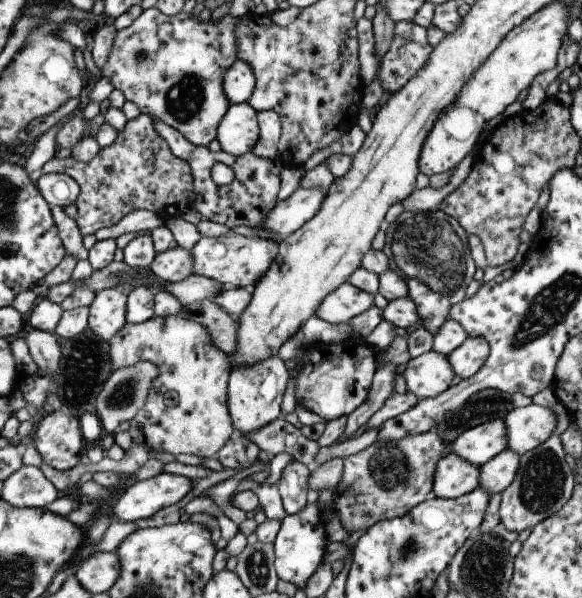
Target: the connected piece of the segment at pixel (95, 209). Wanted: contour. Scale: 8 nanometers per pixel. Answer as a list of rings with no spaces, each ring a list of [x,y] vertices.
[[[146,114],[127,121],[114,142],[100,148],[92,160],[84,163],[73,157],[52,157],[44,162],[41,173],[63,173],[78,184],[79,194],[73,202],[77,212],[73,220],[81,237],[116,225],[134,210],[151,211],[166,221],[180,217],[193,205],[193,177],[189,165],[170,153],[165,140],[154,131],[152,118]]]

